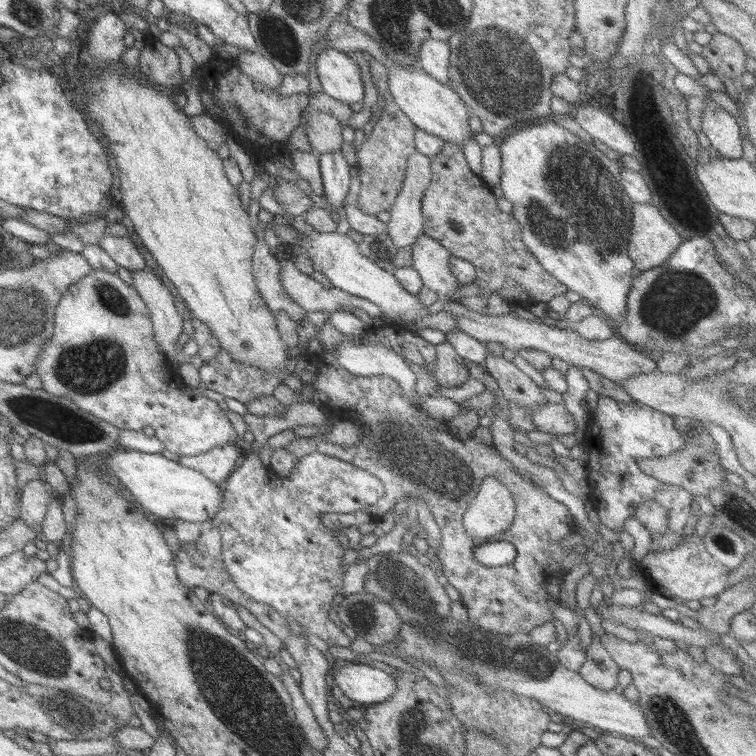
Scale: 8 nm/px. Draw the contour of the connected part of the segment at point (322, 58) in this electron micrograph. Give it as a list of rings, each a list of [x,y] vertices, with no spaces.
[[[325,46],[315,59],[321,93],[337,103],[350,105],[363,99],[361,73],[346,53]]]

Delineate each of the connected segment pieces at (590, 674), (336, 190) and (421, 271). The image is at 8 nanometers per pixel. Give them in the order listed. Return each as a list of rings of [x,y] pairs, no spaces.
[[[593,637],[590,644],[584,648],[585,662],[576,670],[577,674],[593,688],[612,690],[618,688],[618,666],[613,662],[599,638]]]
[[[341,151],[323,153],[318,156],[323,192],[327,204],[337,208],[347,195],[349,188],[349,164]]]
[[[421,234],[410,246],[410,267],[418,274],[422,286],[440,297],[457,294],[459,284],[449,268],[449,251],[437,241]]]

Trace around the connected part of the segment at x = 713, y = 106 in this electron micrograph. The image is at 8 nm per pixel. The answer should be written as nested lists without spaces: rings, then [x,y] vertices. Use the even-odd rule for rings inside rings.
[[[702,97],[703,110],[700,114],[700,131],[707,136],[713,150],[722,158],[739,159],[741,155],[741,132],[736,118],[718,106],[713,100]]]

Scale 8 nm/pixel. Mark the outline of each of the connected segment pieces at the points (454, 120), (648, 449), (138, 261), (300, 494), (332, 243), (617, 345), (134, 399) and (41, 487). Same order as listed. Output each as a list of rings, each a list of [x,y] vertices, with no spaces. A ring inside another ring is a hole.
[[[387,63],[387,92],[399,110],[413,123],[416,129],[432,134],[443,142],[450,142],[463,148],[466,140],[473,139],[473,132],[469,129],[466,106],[459,100],[459,96],[448,86],[429,77],[417,67],[401,68],[396,64]]]
[[[598,395],[596,403],[597,407],[592,409],[591,418],[597,418],[593,426],[597,426],[595,434],[599,436],[599,444],[595,446],[599,452],[599,470],[591,472],[589,480],[591,478],[593,482],[597,518],[607,528],[618,532],[622,528],[623,520],[635,516],[639,504],[653,500],[653,504],[659,504],[665,510],[668,528],[658,536],[650,536],[652,541],[648,551],[673,548],[682,535],[685,520],[691,514],[689,509],[692,502],[691,494],[672,484],[665,484],[653,480],[651,476],[645,476],[637,468],[637,460],[654,457],[663,459],[669,454],[681,451],[687,442],[693,440],[693,435],[689,431],[680,433],[674,426],[671,416],[637,402],[625,404]]]
[[[105,232],[99,239],[98,246],[117,266],[125,270],[135,271],[146,268],[145,260],[129,236],[116,238],[116,236],[110,236],[109,232]]]
[[[317,451],[299,458],[292,470],[282,477],[275,476],[268,466],[263,466],[255,454],[244,455],[244,459],[243,464],[221,483],[221,509],[210,519],[220,536],[225,572],[241,594],[272,608],[288,623],[295,622],[305,636],[317,636],[328,646],[349,647],[351,640],[329,620],[327,612],[333,598],[342,592],[343,568],[340,561],[343,552],[347,548],[358,550],[362,535],[356,527],[339,526],[338,532],[348,540],[346,547],[341,546],[336,539],[336,529],[328,529],[319,515],[345,516],[361,512],[365,507],[376,504],[383,496],[384,487],[367,472]]]
[[[297,232],[297,241],[294,245],[293,252],[297,249],[305,250],[305,254],[313,261],[313,270],[321,272],[330,282],[331,287],[338,288],[351,296],[363,298],[379,308],[383,318],[393,320],[398,316],[403,318],[407,323],[415,322],[419,318],[427,316],[426,306],[418,303],[417,297],[408,293],[395,277],[384,268],[379,268],[372,260],[365,258],[357,248],[357,243],[353,242],[347,234],[317,233],[315,235],[304,235]]]
[[[449,301],[443,311],[456,317],[457,330],[464,332],[482,343],[499,342],[503,348],[508,348],[515,353],[522,348],[533,348],[550,356],[559,358],[568,366],[575,368],[588,368],[591,372],[607,378],[611,382],[620,384],[623,379],[634,374],[655,371],[656,362],[647,357],[643,352],[635,350],[632,345],[625,342],[616,334],[605,340],[589,341],[581,338],[571,329],[559,329],[540,322],[533,322],[517,317],[514,314],[505,315],[482,315],[481,313],[467,310],[463,305]]]
[[[91,269],[70,284],[54,308],[52,329],[53,336],[45,341],[34,364],[33,373],[41,379],[42,391],[70,400],[83,412],[115,426],[119,431],[135,432],[151,426],[153,438],[157,438],[165,450],[181,457],[233,444],[237,438],[216,397],[192,395],[191,388],[185,386],[176,374],[176,367],[173,369],[157,350],[145,303],[133,288],[119,279],[117,272]]]
[[[41,479],[29,480],[18,492],[18,519],[32,528],[35,536],[40,534],[40,524],[44,518],[49,498],[49,490]]]

